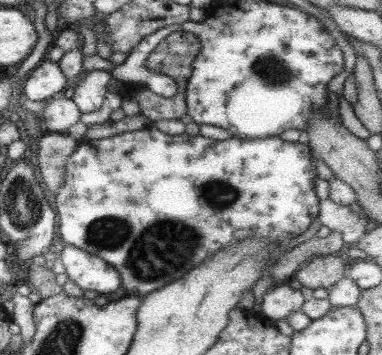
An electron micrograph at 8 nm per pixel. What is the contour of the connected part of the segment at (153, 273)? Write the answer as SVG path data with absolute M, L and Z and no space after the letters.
M155 128L138 129L130 133L112 135L106 139L82 138L77 141L76 149L70 153L64 165L64 179L62 187L56 191L53 203L56 206L55 213L58 213L58 230L56 230L58 244L70 244L90 255L102 259L108 266L111 266L119 275L121 286L126 293L132 296L143 297L144 293L154 291L180 279L184 273L192 271L194 265L200 265L206 257L220 248L228 247L228 243L247 238L249 235L258 236L271 242L278 242L291 239L301 234L308 227L312 219L317 217L319 200L317 199L312 179L317 177L314 164L310 160L311 152L307 145L300 141L289 143L282 141L278 136L256 141L240 141L240 139L226 139L226 141L214 141L200 135L189 137L188 135L166 135Z

